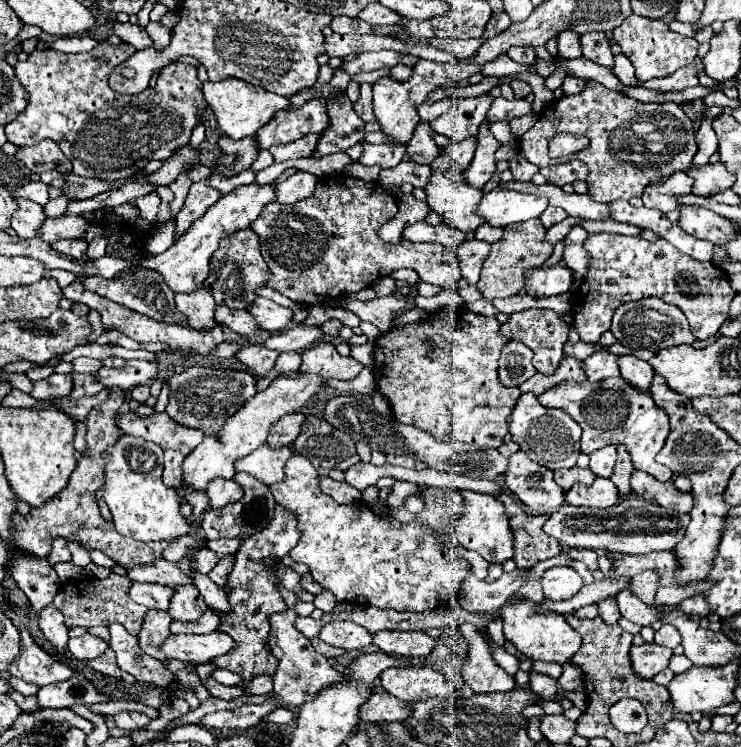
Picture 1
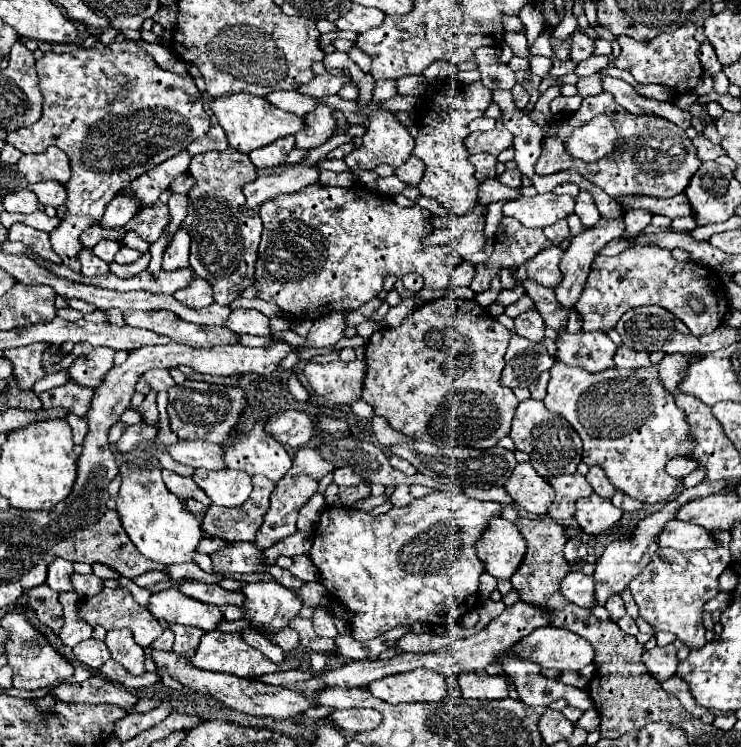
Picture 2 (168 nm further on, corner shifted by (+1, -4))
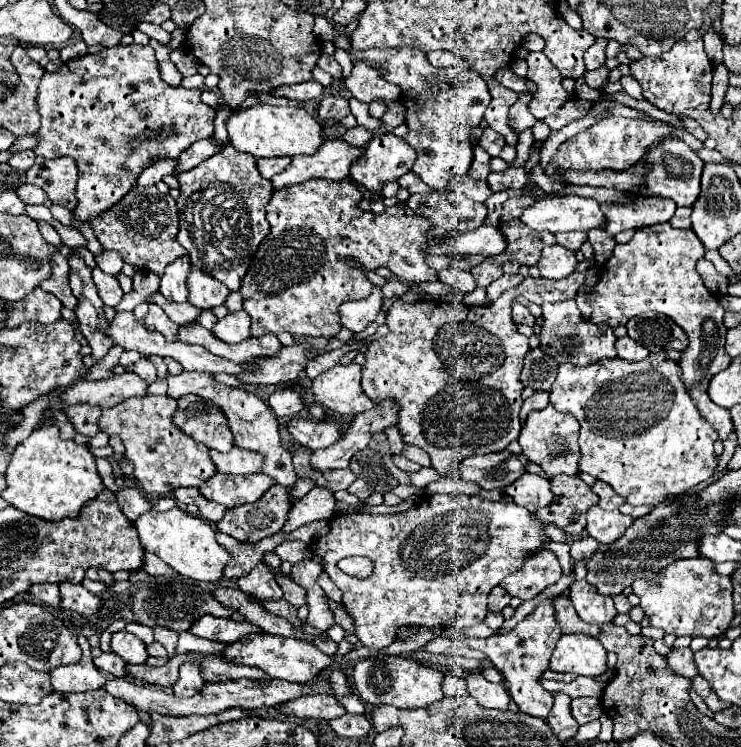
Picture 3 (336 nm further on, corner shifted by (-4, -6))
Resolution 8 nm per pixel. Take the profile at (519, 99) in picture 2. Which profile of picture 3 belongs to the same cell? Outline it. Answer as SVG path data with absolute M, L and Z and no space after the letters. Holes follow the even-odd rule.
M520 94L516 104L510 108L508 116L510 116L510 124L514 126L516 134L520 134L536 124L536 118L528 112L528 102L530 102L530 94Z

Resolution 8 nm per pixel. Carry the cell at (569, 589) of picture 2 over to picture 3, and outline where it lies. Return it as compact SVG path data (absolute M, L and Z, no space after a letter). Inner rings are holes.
M586 580L572 582L570 600L584 622L590 624L608 624L616 616L616 608L610 596L598 594Z

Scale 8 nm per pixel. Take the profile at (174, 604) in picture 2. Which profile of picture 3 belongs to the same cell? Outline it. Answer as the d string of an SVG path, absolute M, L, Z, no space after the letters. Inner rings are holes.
M202 616L192 628L190 632L194 636L200 638L208 638L208 640L216 640L216 642L224 642L224 644L232 644L236 640L240 640L246 634L260 634L262 630L250 622L234 622L230 618L214 618L214 616Z

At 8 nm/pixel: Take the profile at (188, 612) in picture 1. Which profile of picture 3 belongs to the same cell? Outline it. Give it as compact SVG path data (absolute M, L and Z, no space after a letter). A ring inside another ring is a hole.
M186 662L186 664L180 666L180 678L172 686L172 690L174 690L176 696L190 698L196 692L200 692L202 686L204 686L204 680L202 680L202 674L200 674L198 664L196 662Z

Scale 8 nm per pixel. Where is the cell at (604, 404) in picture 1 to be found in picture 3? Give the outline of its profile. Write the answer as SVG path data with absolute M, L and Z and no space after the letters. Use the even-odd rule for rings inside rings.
M652 352L642 362L612 358L590 366L560 364L550 404L558 412L574 414L580 422L580 472L610 484L632 506L654 508L668 494L682 494L712 478L718 468L718 456L714 454L716 430L700 416L684 388L680 366L666 352Z

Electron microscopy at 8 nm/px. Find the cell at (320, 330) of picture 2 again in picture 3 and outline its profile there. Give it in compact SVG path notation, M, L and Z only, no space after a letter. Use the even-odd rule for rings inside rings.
M380 286L372 288L372 294L364 300L356 302L344 302L340 306L340 316L342 316L342 326L350 328L352 332L362 332L370 322L376 320L380 308L382 308L382 290Z

